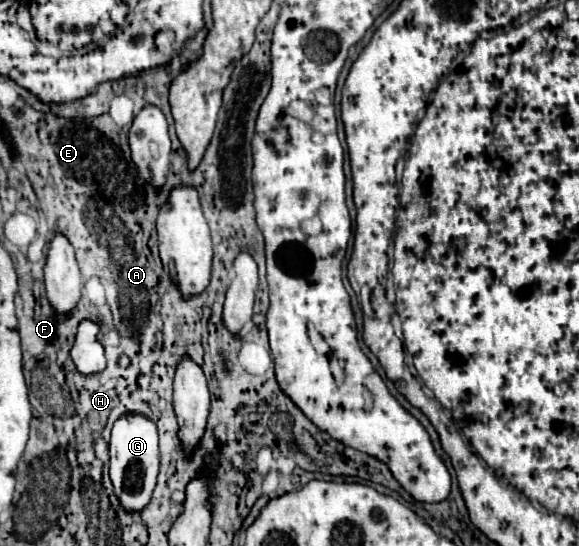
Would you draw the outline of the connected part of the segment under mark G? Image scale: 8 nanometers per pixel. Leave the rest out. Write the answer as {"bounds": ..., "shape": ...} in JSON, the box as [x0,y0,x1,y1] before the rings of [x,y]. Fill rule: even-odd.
{"bounds":[110,411,160,511],"shape":[[[126,411],[120,419],[116,419],[110,437],[110,479],[114,491],[128,511],[140,511],[148,501],[156,487],[160,467],[160,443],[158,443],[158,427],[146,415],[136,411]]]}

